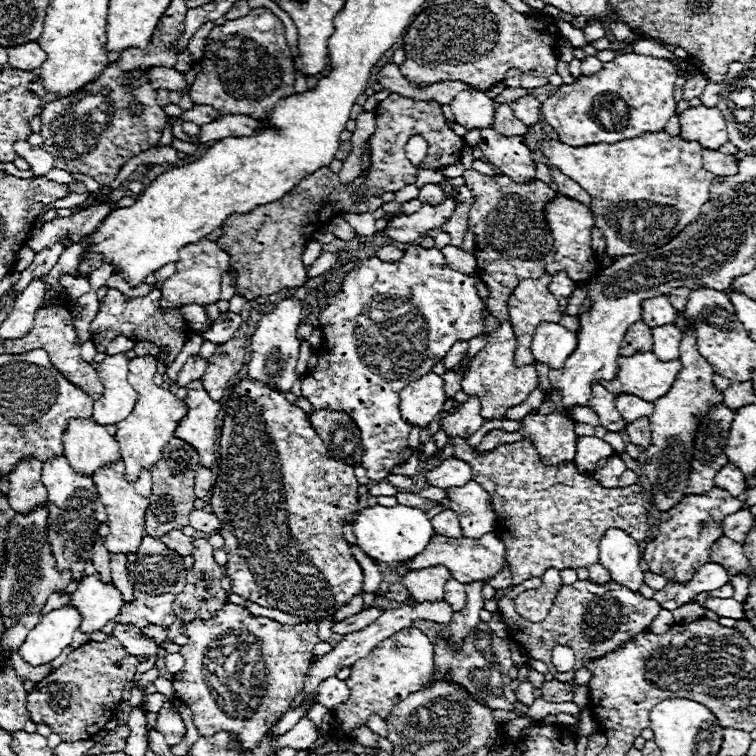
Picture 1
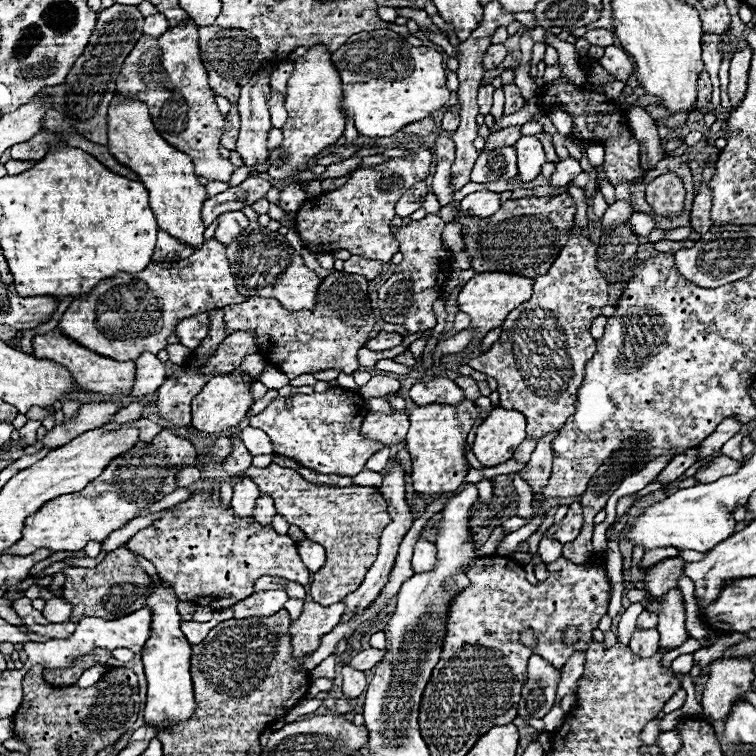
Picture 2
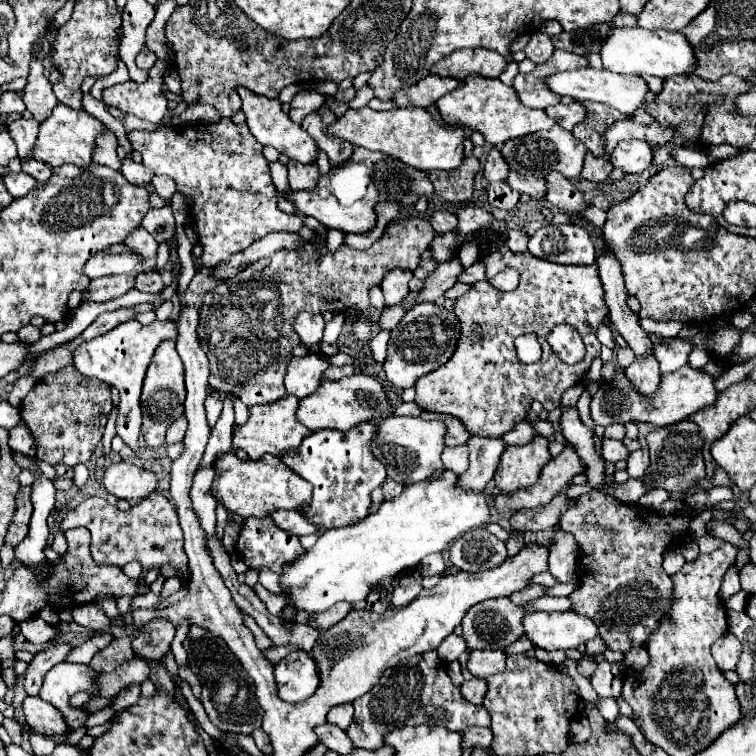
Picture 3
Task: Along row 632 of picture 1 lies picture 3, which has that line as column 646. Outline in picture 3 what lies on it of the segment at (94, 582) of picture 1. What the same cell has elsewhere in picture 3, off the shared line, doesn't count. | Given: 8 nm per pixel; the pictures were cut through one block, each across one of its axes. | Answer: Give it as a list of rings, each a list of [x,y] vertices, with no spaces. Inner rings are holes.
[[[578,68],[578,70],[568,70],[568,72],[558,72],[552,76],[544,78],[544,84],[556,92],[558,96],[572,96],[574,100],[592,100],[592,102],[602,102],[606,106],[612,106],[620,110],[622,114],[632,114],[636,108],[642,106],[642,100],[648,92],[646,82],[640,76],[624,76],[624,74],[614,74],[610,70],[594,70],[594,68]]]

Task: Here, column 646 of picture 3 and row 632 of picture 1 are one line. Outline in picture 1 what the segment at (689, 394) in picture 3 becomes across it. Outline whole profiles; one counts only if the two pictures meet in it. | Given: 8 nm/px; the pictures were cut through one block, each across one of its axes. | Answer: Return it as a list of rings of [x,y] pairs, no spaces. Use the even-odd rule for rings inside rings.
[[[404,628],[400,632],[396,632],[394,636],[386,638],[382,644],[378,644],[370,656],[364,656],[362,660],[352,664],[352,674],[346,680],[348,688],[350,688],[350,698],[334,708],[334,716],[336,716],[336,724],[334,724],[334,736],[338,740],[350,740],[352,738],[352,730],[358,724],[366,724],[370,714],[380,714],[382,718],[386,718],[386,714],[394,708],[396,702],[404,700],[408,694],[418,692],[424,688],[424,684],[432,678],[434,674],[434,648],[430,638],[420,632],[418,628]]]

